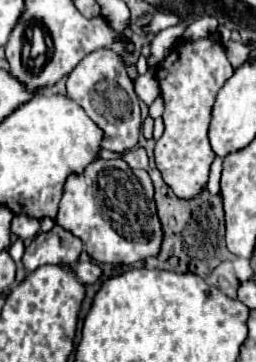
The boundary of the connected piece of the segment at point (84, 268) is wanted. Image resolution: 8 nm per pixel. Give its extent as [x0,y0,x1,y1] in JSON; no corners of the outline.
[76,261,102,285]

